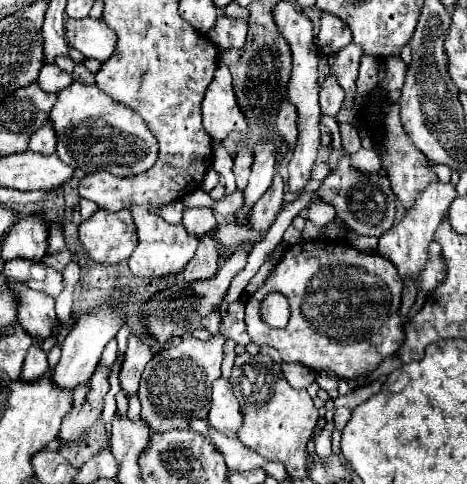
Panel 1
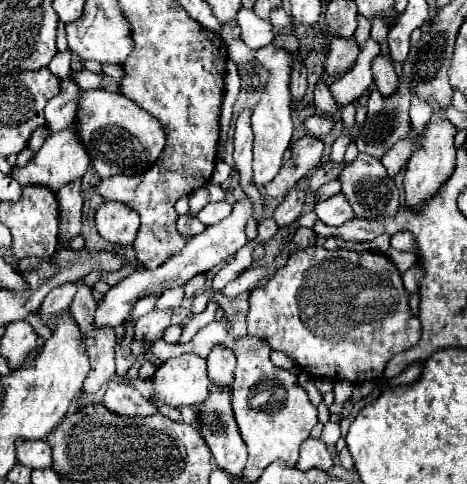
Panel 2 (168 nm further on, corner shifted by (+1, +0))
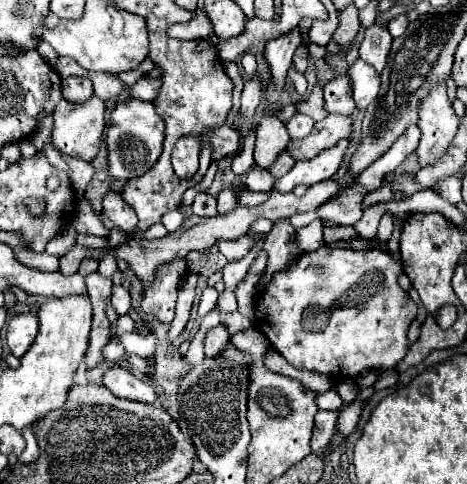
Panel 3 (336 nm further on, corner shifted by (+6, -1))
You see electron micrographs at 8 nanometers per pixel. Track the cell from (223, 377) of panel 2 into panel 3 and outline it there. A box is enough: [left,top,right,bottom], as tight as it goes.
[205,325,229,357]

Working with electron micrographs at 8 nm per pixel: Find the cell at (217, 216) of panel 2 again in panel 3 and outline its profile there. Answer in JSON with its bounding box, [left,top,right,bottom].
[217,185,241,213]

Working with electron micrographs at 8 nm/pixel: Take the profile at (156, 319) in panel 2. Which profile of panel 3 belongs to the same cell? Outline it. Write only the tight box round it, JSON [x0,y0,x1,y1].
[141,261,187,323]

